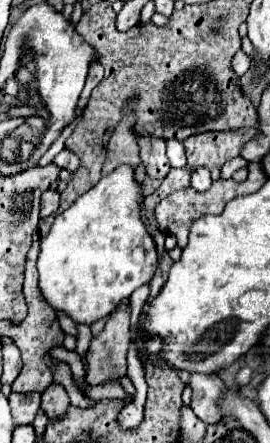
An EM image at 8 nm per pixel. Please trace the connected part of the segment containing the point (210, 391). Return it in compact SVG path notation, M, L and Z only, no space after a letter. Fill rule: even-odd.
M191 374L191 388L193 400L191 410L199 416L205 424L217 424L223 418L221 398L225 394L225 384L219 376L207 374Z

